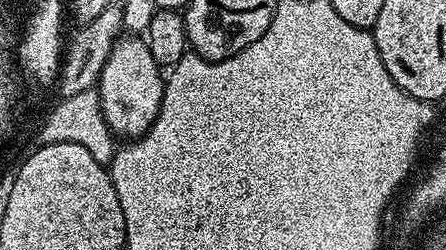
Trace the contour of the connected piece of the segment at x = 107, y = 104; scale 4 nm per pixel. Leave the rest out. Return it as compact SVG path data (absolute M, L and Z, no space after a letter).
M123 36L116 41L97 83L101 112L112 134L123 140L134 140L149 129L161 108L164 81L164 71L153 60L142 37Z

